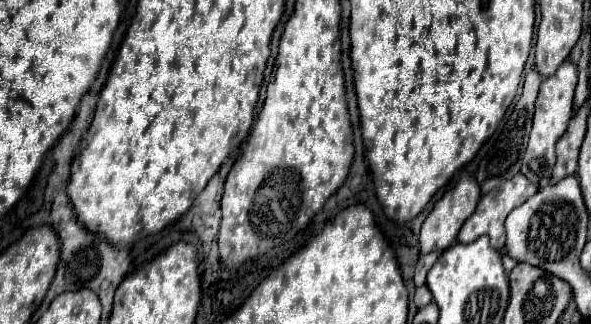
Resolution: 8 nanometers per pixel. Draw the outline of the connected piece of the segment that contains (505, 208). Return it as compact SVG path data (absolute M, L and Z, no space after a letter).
M517 174L517 176L513 176L511 180L507 180L501 188L491 190L487 196L483 196L483 198L479 200L477 210L473 212L473 216L471 216L471 218L463 224L463 228L459 230L459 238L457 238L457 240L463 242L463 244L469 244L469 242L475 242L479 236L489 236L491 246L497 248L497 250L501 250L501 248L505 246L503 222L505 222L507 214L509 214L513 208L521 206L527 198L531 198L531 196L537 192L537 188L539 188L537 182L531 182L531 180L527 180L523 174Z

